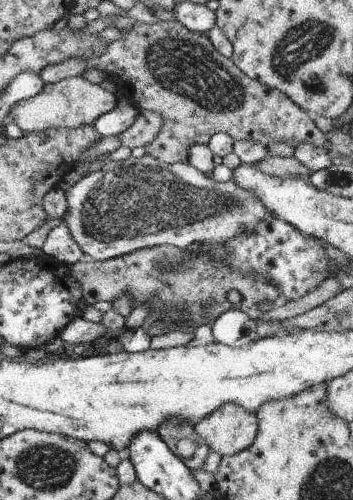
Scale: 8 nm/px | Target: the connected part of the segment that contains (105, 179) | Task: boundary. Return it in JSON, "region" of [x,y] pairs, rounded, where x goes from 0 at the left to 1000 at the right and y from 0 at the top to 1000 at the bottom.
{"region":[[[416,308],[394,316],[363,314],[351,322],[295,324],[280,340],[246,346],[184,380],[181,390],[190,416],[178,444],[207,484],[258,522],[331,516],[371,508],[391,496],[462,486],[493,490],[507,500],[564,484],[635,486],[694,460],[705,464],[745,436],[779,436],[751,420],[711,380],[677,376],[657,358],[609,364],[530,326],[476,330]]]}

